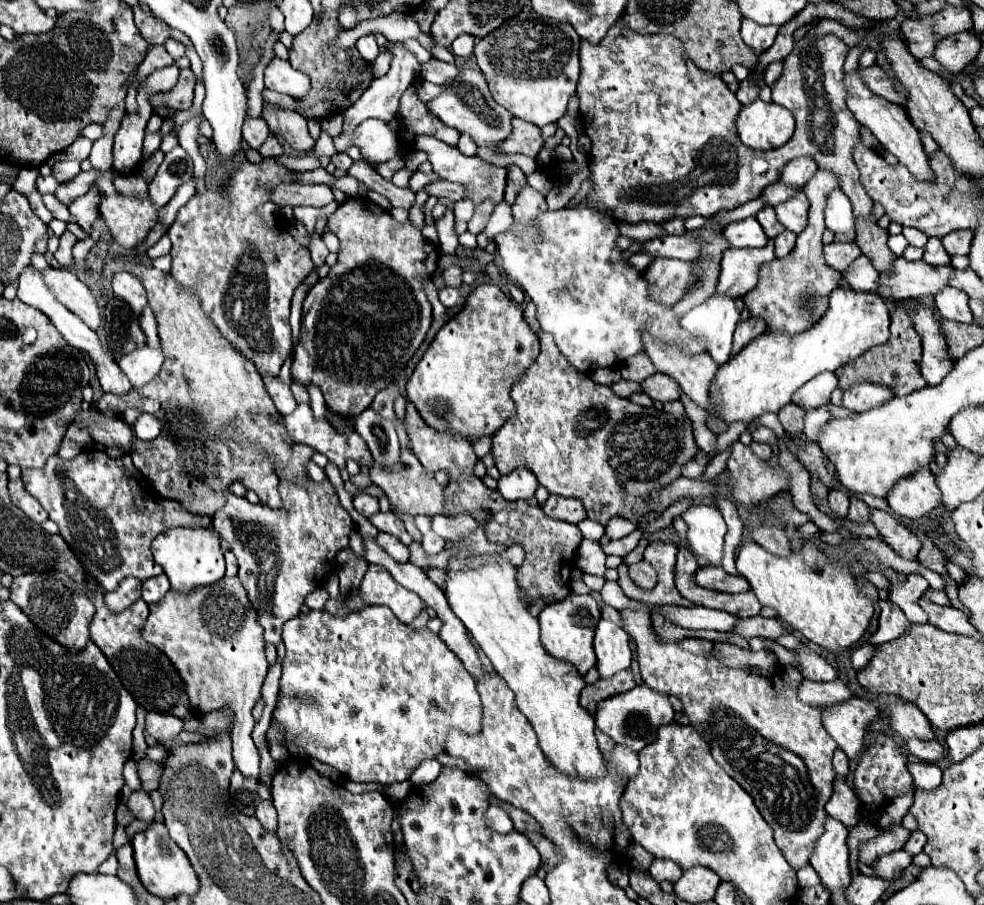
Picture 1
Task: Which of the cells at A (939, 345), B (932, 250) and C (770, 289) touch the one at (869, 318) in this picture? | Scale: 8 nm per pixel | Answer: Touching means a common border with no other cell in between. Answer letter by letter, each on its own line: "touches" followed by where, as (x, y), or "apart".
A: apart
B: apart
C: touches (812, 324)

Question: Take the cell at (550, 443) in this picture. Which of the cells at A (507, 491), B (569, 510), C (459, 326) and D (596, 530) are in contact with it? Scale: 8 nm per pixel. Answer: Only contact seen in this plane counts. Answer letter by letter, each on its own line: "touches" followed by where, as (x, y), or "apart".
A: touches (525, 468)
B: touches (574, 497)
C: touches (514, 384)
D: touches (596, 520)

